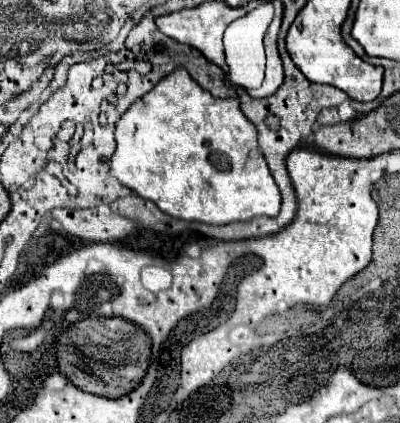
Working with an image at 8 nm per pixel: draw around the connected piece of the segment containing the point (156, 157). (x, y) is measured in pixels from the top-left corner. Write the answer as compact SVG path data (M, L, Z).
M176 69L150 89L116 123L116 151L110 159L110 175L122 185L150 199L162 213L208 225L248 221L252 217L274 217L280 211L280 189L256 143L256 127L240 111L238 99L216 99L204 91L186 69Z

